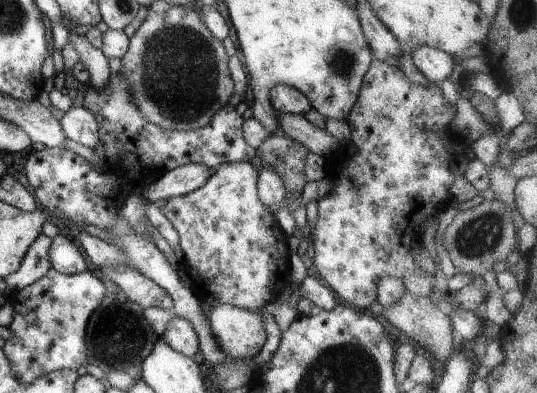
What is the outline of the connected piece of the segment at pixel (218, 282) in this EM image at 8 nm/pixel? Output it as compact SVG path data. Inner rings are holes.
M250 162L221 164L216 170L214 170L214 174L209 176L209 180L207 180L205 186L201 186L183 196L169 198L165 206L162 208L163 215L171 221L175 230L179 233L179 246L183 251L182 263L184 272L187 274L190 281L190 289L193 294L195 294L195 297L203 304L210 304L211 307L229 305L237 308L245 308L245 310L261 310L267 303L271 302L271 300L279 299L279 296L283 293L285 284L288 283L291 252L288 248L287 237L281 231L275 216L271 214L271 210L265 208L265 204L261 204L257 187L258 180L258 172L253 168L253 164Z

